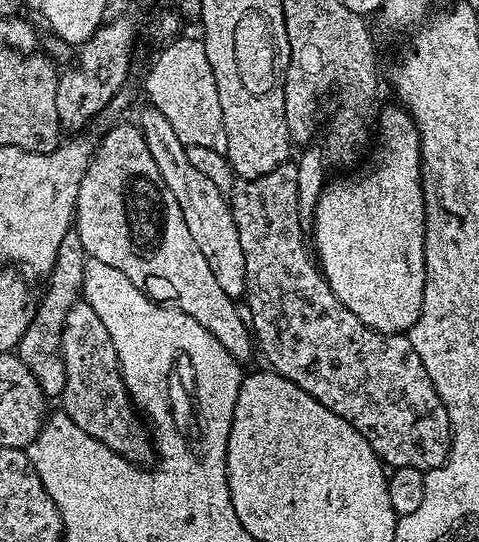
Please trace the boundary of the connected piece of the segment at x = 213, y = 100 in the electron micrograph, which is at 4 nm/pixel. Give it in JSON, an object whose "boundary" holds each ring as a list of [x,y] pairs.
{"boundary":[[[178,36],[157,54],[157,59],[149,66],[145,74],[145,82],[149,85],[148,105],[165,113],[165,119],[171,129],[181,135],[181,141],[195,144],[199,148],[215,148],[224,152],[227,148],[227,132],[221,127],[221,109],[219,108],[219,88],[213,86],[211,64],[205,61],[205,43],[200,37],[185,38]]]}

